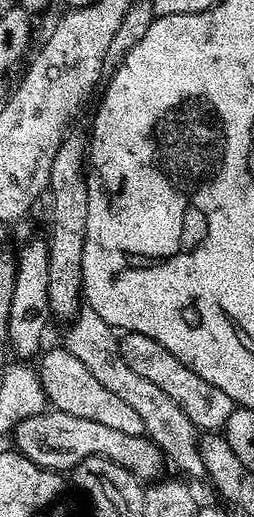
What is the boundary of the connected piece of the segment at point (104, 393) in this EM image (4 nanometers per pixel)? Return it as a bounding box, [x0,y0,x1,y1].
[35,345,145,435]

